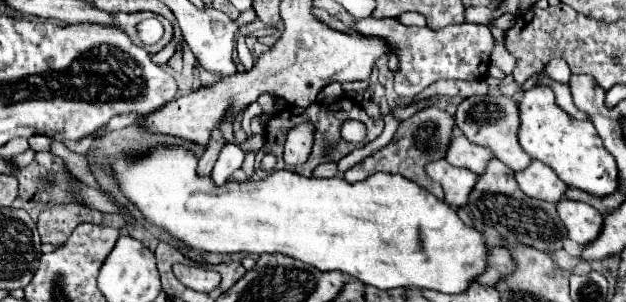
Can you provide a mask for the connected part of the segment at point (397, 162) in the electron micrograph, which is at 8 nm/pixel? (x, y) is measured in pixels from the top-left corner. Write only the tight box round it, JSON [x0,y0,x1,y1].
[343,107,455,199]

